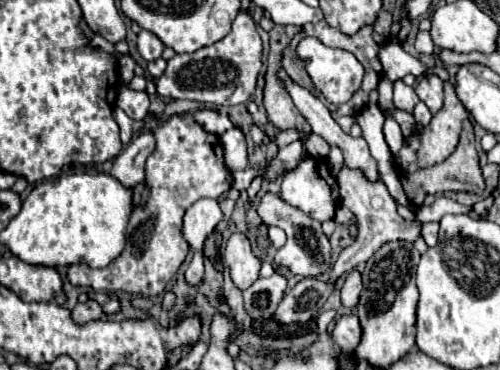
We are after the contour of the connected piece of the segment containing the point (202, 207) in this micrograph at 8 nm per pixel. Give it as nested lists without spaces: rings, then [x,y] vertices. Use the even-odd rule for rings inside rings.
[[[199,199],[187,209],[183,219],[183,239],[193,249],[193,259],[185,273],[189,283],[199,283],[203,279],[203,241],[213,233],[221,219],[223,213],[215,199]]]

